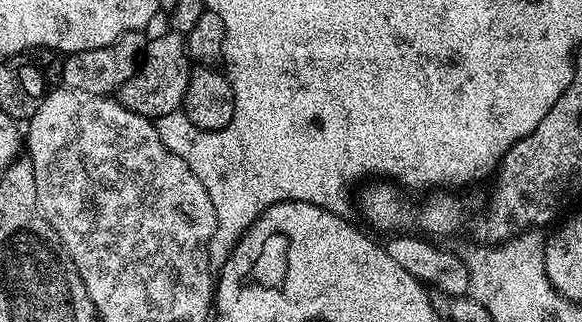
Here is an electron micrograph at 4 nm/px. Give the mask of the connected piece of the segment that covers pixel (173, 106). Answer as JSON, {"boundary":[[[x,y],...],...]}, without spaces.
{"boundary":[[[172,29],[166,32],[166,35],[146,42],[144,58],[140,60],[137,72],[119,89],[119,101],[124,107],[154,121],[161,115],[182,110],[191,70],[186,36],[178,35]]]}

